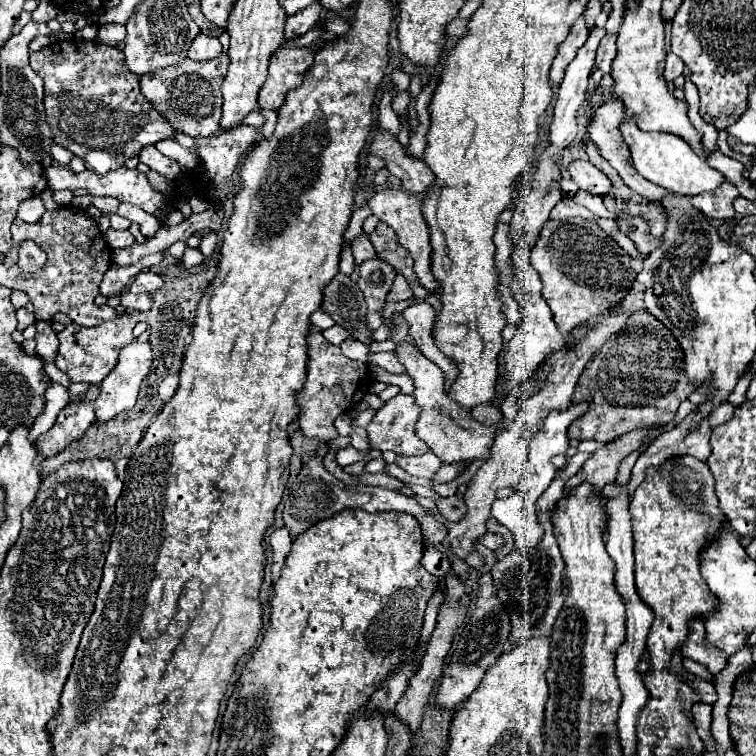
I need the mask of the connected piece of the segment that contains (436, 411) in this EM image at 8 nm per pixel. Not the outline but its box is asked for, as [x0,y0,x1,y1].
[396,343,504,463]

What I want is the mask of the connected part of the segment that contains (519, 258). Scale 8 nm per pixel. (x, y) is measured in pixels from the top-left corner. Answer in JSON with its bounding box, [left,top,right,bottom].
[504,239,566,387]

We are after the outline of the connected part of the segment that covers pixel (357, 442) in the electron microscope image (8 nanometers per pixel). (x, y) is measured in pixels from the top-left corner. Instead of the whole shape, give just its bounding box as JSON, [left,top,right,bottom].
[352,425,370,451]

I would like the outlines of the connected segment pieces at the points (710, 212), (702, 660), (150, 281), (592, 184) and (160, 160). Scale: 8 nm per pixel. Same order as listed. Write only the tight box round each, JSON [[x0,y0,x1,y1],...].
[[692,181,740,219],[682,619,728,675],[130,271,163,295],[568,161,612,197],[138,145,180,179]]

